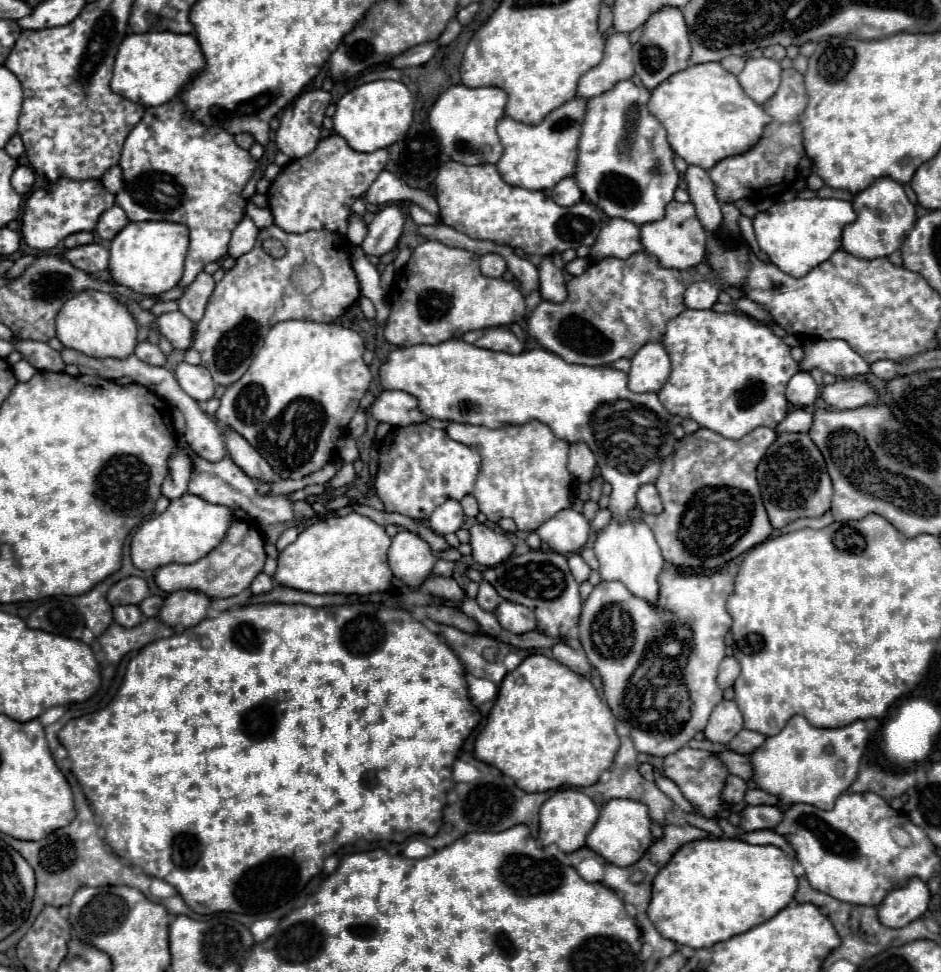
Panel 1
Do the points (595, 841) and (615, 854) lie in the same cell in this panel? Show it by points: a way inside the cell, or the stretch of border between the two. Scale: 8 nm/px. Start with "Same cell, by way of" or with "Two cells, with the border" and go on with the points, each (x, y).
Same cell, by way of (608, 852)

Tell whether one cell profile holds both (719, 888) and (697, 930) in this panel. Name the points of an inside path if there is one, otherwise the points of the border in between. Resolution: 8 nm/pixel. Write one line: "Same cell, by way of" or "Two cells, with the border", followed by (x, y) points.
Same cell, by way of (714, 893)

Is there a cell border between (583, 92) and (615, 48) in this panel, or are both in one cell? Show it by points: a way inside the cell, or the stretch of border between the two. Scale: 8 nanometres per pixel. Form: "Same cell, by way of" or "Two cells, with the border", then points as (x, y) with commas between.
Same cell, by way of (597, 73)

